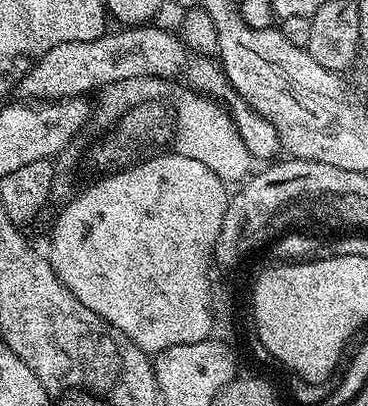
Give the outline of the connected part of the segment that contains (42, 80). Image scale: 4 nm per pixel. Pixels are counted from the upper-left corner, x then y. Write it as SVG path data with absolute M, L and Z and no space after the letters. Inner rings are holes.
M156 26L124 27L116 29L120 31L109 30L94 41L62 41L62 45L54 45L54 49L42 53L40 60L21 77L18 84L19 98L24 101L70 99L87 96L87 91L96 91L99 87L107 89L125 83L127 79L167 81L181 75L188 82L185 83L187 90L207 95L226 108L253 160L275 160L282 151L278 133L264 117L254 113L242 101L219 62L207 54L193 53L179 34L171 35Z

